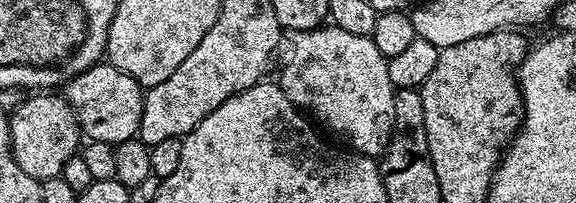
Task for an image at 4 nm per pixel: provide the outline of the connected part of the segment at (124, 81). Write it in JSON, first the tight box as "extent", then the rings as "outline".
{"extent":[64,62,144,145],"outline":[[[109,62],[96,63],[79,76],[67,80],[64,95],[76,114],[81,135],[87,141],[116,145],[137,137],[144,89],[136,82],[136,78],[124,74],[124,70],[116,70],[116,66]]]}

